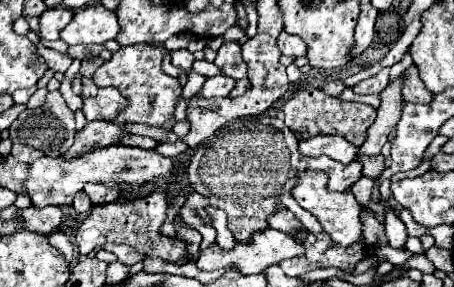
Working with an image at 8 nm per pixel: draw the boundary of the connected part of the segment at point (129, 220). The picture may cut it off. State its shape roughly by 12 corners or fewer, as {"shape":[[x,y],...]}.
{"shape":[[168,198],[92,206],[76,230],[80,254],[128,244],[144,256],[186,264],[188,246],[166,236]]}

